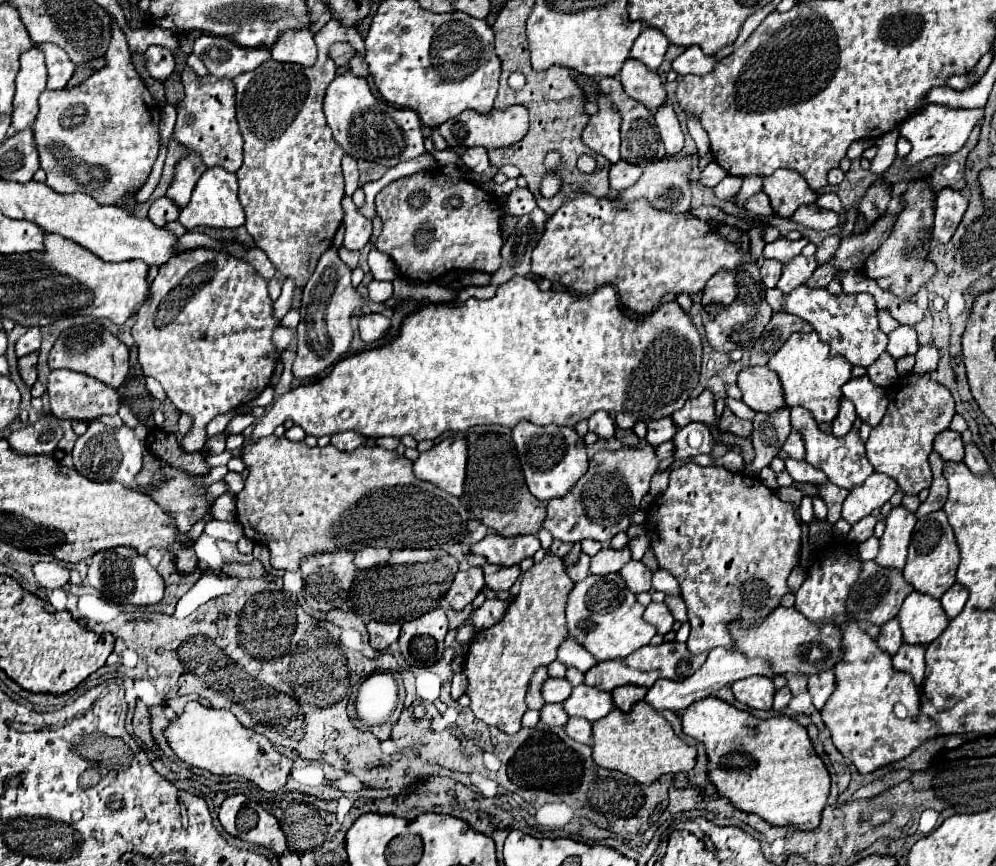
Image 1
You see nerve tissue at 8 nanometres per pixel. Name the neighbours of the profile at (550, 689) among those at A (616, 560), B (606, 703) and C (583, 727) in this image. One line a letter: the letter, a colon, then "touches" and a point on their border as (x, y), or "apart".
A: apart
B: touches (568, 695)
C: apart

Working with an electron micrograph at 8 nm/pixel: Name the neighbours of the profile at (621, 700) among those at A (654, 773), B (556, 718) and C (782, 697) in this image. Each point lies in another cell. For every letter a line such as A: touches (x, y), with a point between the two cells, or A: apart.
A: touches (631, 706)
B: apart
C: apart

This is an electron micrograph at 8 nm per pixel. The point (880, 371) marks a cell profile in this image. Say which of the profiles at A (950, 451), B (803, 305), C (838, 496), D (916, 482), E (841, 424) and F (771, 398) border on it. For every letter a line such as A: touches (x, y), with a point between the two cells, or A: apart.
A: apart
B: touches (875, 359)
C: apart
D: touches (893, 383)
E: apart
F: apart

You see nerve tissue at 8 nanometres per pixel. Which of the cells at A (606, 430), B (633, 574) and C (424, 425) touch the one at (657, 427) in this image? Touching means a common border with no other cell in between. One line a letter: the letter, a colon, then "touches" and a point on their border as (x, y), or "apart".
A: apart
B: apart
C: touches (657, 419)

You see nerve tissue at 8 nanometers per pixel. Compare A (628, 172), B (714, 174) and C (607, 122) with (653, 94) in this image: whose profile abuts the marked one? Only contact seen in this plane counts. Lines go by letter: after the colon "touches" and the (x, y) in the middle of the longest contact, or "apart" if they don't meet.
A: apart
B: apart
C: apart

